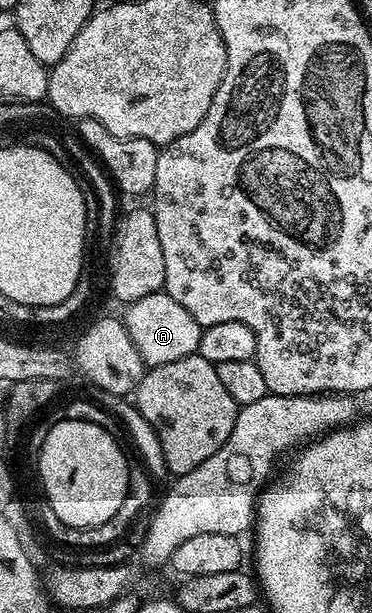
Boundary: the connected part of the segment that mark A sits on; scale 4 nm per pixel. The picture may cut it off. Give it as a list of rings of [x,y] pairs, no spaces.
[[[164,290],[149,293],[149,297],[141,297],[141,301],[126,304],[125,313],[121,318],[132,345],[143,358],[147,367],[165,365],[169,361],[177,361],[186,355],[196,354],[199,350],[199,336],[201,328],[193,317],[173,297],[169,297]]]

